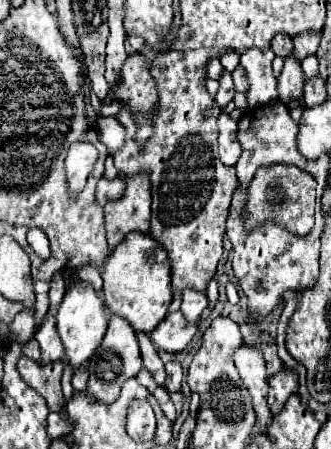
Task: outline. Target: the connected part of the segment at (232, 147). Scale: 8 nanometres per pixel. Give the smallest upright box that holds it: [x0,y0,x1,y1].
[218,113,242,165]

